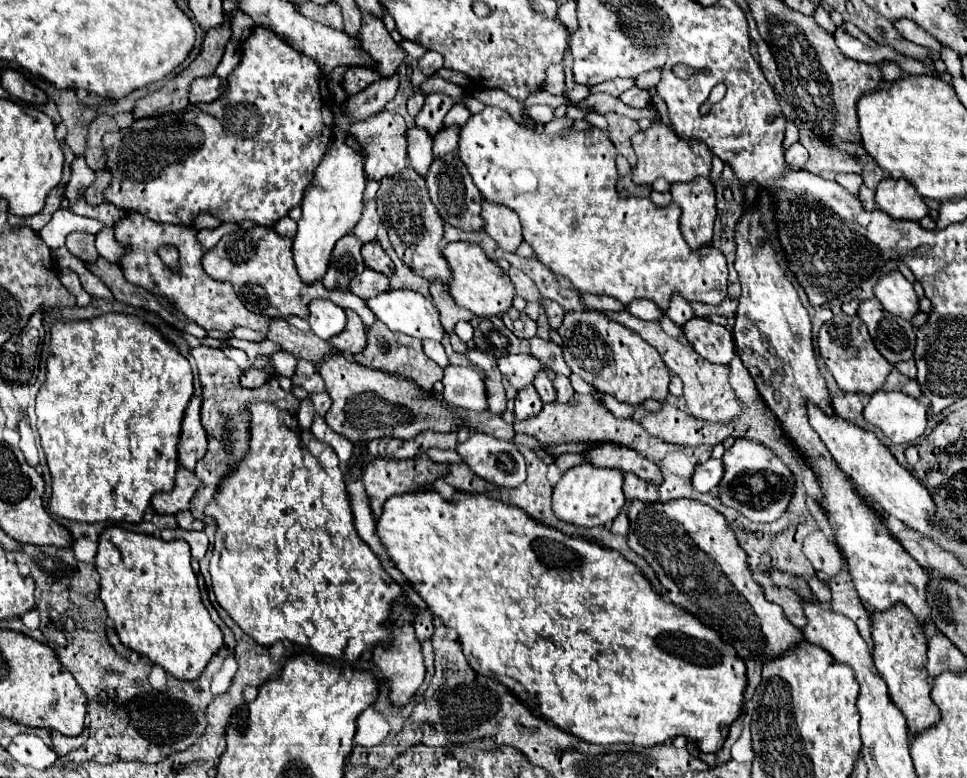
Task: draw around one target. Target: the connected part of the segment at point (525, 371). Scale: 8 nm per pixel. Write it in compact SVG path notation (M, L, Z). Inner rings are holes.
M518 353L518 355L498 357L498 369L518 389L518 387L532 385L536 371L544 369L544 365L540 365L540 361L536 361L528 353Z

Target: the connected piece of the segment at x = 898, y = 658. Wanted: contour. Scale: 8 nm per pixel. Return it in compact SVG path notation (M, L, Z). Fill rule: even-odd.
M896 603L886 611L872 611L872 657L878 673L888 685L890 697L894 705L904 713L908 721L908 731L916 733L932 727L940 719L940 711L936 703L930 699L930 685L926 673L926 635L922 623L914 617L914 613L904 605Z

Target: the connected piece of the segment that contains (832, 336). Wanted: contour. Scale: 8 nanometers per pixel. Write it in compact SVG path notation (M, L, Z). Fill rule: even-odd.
M840 313L832 317L828 323L824 323L818 335L818 347L838 387L846 393L872 395L878 389L882 389L884 379L888 377L888 371L892 371L892 365L878 353L878 349L872 343L872 337L868 335L868 329L856 315L850 317L846 313Z

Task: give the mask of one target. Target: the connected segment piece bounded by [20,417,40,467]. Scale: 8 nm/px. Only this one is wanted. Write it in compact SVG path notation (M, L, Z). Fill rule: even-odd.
M26 417L20 421L20 449L26 457L26 461L32 465L32 467L38 467L40 459L38 459L38 449L36 449L36 441L34 441L34 433L26 421Z

